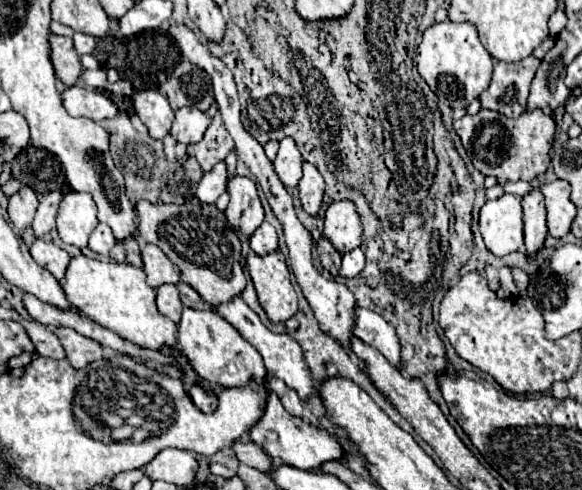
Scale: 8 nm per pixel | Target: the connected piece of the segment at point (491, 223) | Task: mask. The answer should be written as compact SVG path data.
M504 194L498 200L488 200L480 210L480 234L484 238L486 248L494 256L506 256L524 248L523 212L518 196Z

